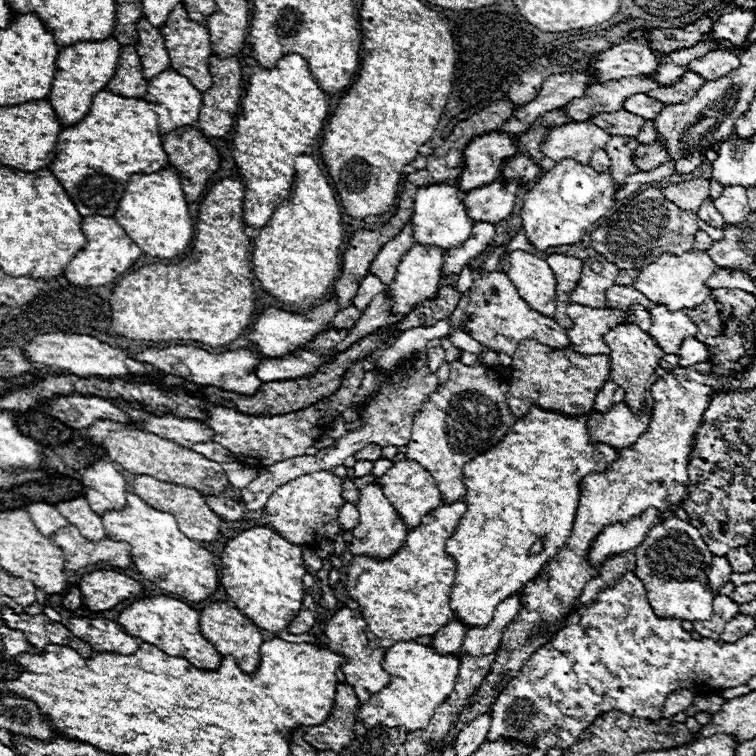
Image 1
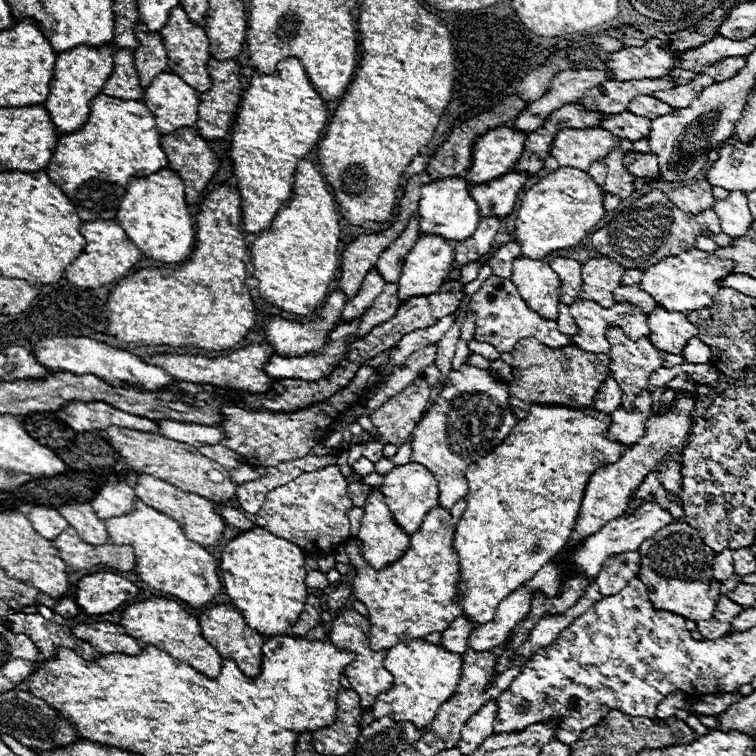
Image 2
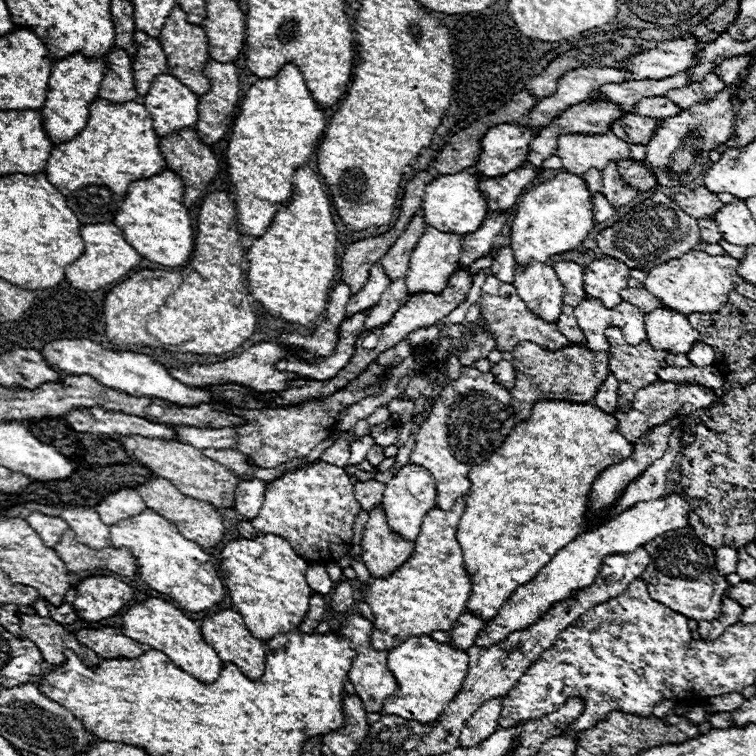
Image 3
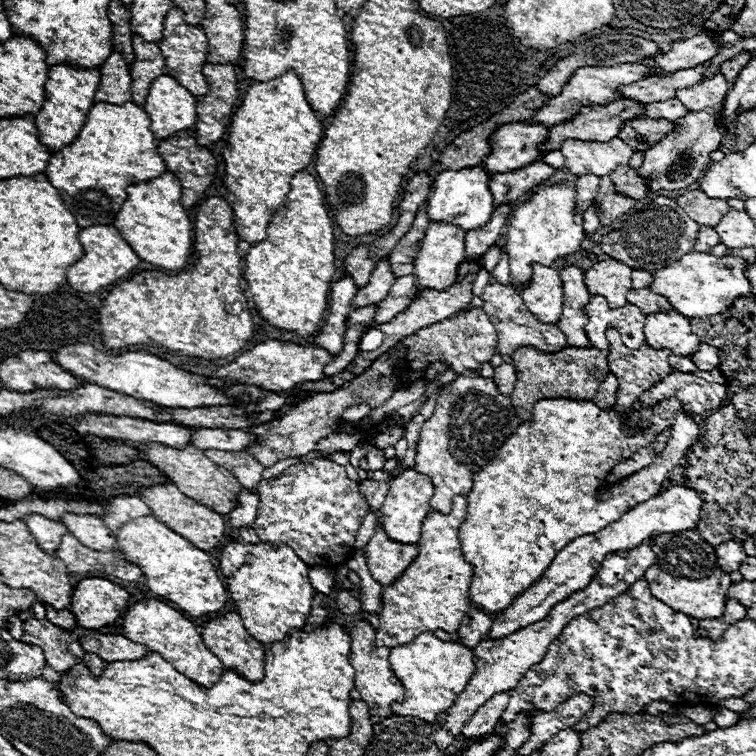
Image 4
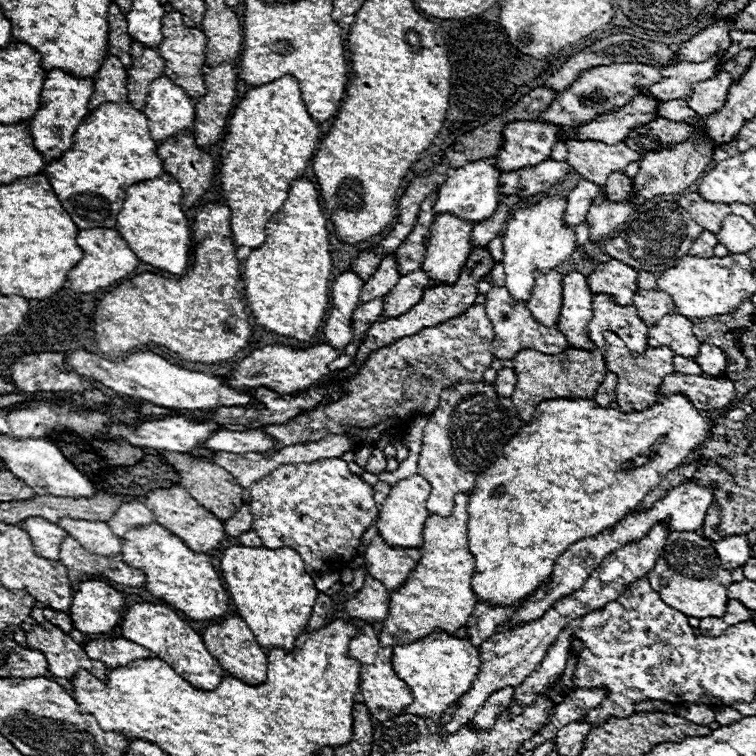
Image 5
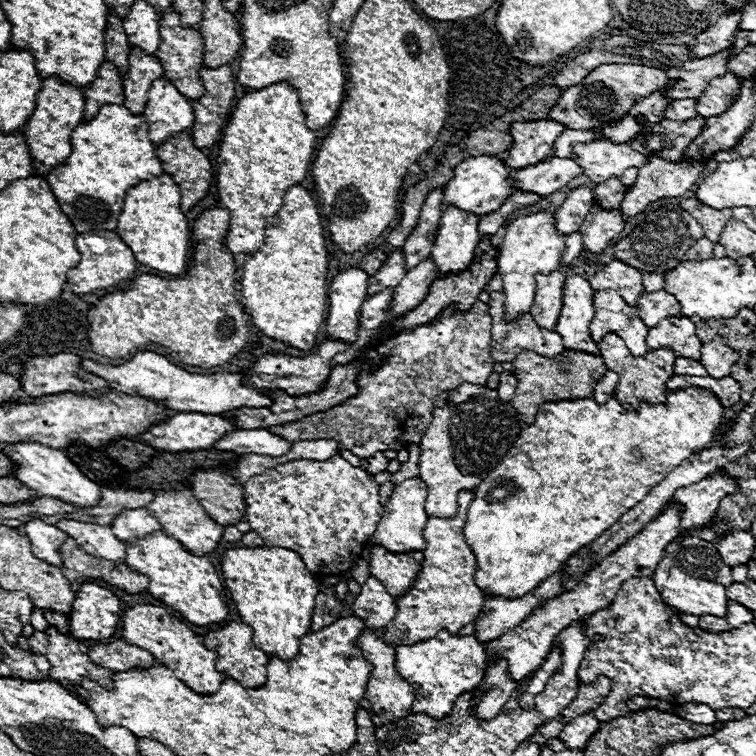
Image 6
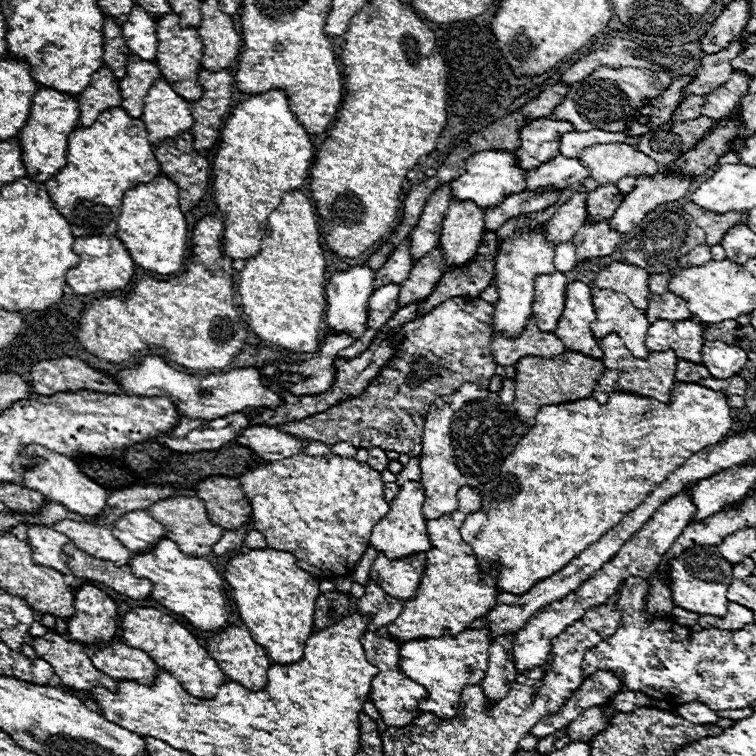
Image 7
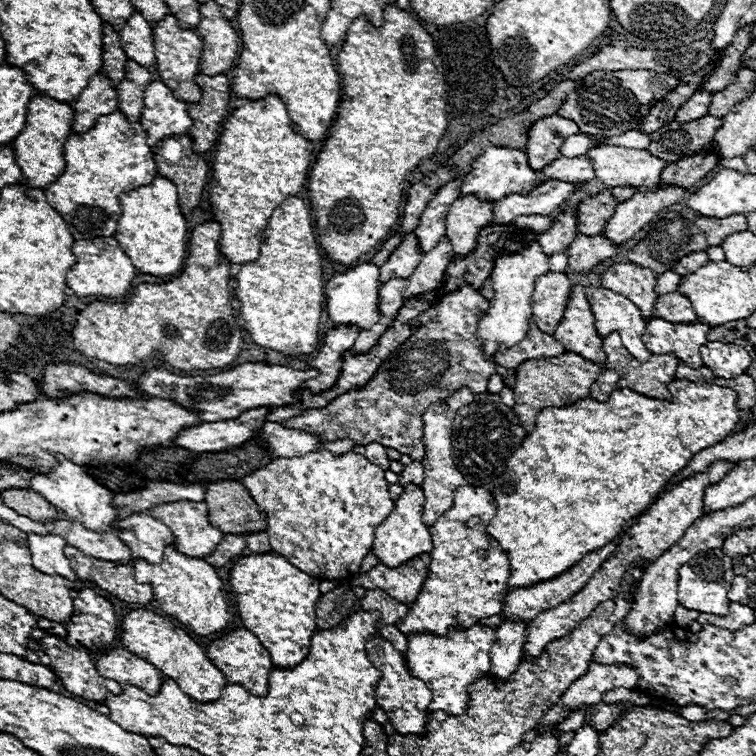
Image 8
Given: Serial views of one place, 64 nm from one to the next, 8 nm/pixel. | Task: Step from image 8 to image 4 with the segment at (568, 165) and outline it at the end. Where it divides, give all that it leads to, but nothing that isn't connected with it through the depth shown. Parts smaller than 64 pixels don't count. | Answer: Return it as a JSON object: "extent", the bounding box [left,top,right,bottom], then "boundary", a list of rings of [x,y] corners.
{"extent":[490,162,554,206],"boundary":[[[534,162],[506,174],[494,174],[490,180],[494,206],[516,202],[518,198],[524,196],[524,192],[538,188],[552,174],[554,174],[554,168],[544,162]]]}

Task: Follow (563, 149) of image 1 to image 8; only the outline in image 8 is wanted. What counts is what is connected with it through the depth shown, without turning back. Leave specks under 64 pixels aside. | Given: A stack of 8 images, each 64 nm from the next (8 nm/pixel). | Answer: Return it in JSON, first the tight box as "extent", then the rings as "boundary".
{"extent":[588,146,666,190],"boundary":[[[594,146],[588,156],[594,162],[596,178],[610,188],[622,184],[632,184],[636,190],[654,188],[666,166],[664,160],[654,158],[648,150],[624,146]]]}

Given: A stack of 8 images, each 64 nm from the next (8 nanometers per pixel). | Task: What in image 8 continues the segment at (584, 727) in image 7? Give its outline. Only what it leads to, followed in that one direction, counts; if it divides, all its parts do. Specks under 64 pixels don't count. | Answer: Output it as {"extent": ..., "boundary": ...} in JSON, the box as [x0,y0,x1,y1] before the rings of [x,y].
{"extent":[586,704,622,732],"boundary":[[[596,704],[588,716],[586,716],[586,726],[592,726],[592,728],[598,728],[598,732],[604,732],[606,728],[610,728],[610,724],[614,724],[614,720],[622,714],[622,706],[610,706],[610,704]]]}

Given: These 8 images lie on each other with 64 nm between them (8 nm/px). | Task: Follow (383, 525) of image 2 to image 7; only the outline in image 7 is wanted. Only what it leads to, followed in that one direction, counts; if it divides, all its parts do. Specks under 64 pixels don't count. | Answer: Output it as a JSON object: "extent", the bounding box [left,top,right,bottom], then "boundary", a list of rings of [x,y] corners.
{"extent":[370,552,426,600],"boundary":[[[378,552],[370,570],[370,580],[378,582],[386,594],[398,600],[408,600],[414,596],[424,574],[424,568],[426,554],[422,552],[406,556],[402,560],[390,560],[382,552]]]}

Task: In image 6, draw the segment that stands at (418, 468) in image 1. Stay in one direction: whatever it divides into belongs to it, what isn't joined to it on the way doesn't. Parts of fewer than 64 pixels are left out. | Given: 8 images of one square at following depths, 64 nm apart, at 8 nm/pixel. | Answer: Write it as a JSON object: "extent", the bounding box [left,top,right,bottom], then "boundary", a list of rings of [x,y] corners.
{"extent":[374,478,428,552],"boundary":[[[410,478],[402,484],[394,486],[392,496],[384,504],[384,516],[380,518],[376,532],[374,532],[374,544],[380,544],[388,548],[390,552],[410,552],[410,550],[424,550],[424,524],[428,520],[428,514],[424,510],[424,502],[428,496],[428,486],[422,478]]]}

